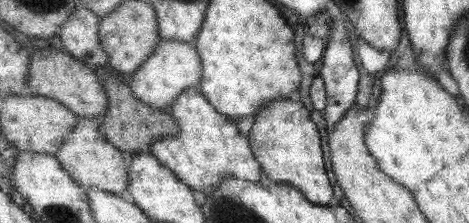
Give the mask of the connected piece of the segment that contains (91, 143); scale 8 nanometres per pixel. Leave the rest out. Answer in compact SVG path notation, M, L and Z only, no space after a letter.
M77 117L72 132L63 140L54 154L61 168L71 174L72 179L84 190L89 188L105 189L118 197L126 197L129 176L127 164L123 162L121 152L99 132L99 120Z

